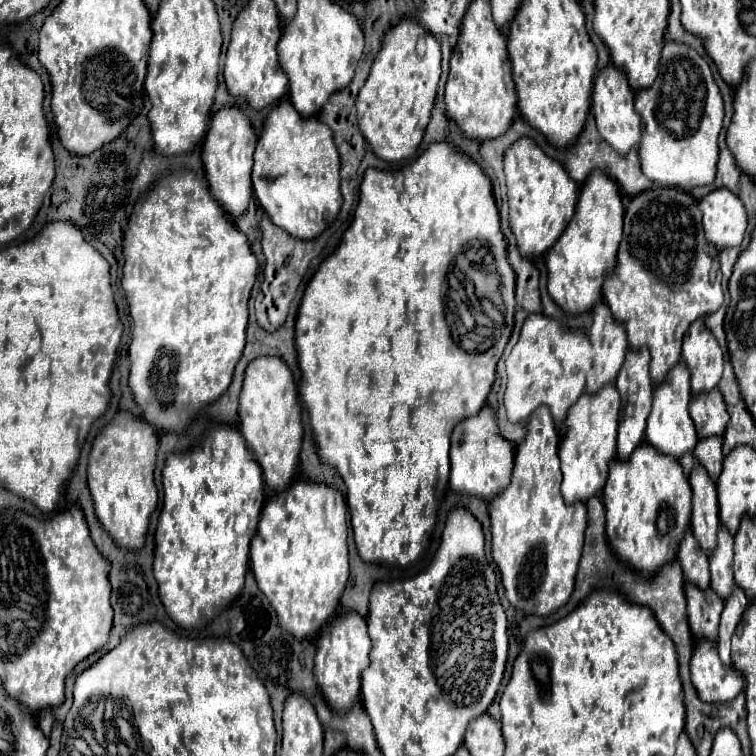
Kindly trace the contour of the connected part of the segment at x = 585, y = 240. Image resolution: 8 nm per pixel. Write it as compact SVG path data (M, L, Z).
M594 169L584 181L576 205L576 213L556 245L546 253L548 293L552 301L566 313L586 313L602 295L602 277L616 263L618 245L622 241L624 205L620 187L606 173Z

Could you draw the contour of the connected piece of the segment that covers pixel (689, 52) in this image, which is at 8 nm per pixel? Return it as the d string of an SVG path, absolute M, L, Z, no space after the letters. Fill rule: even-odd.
M666 41L662 47L658 77L648 89L642 89L636 93L634 109L642 117L642 125L644 125L640 147L638 147L640 167L650 181L662 187L678 187L684 191L712 183L712 179L716 177L716 163L720 155L718 135L724 123L724 105L722 105L722 95L718 91L718 85L712 79L710 65L696 49L684 43ZM694 115L698 117L698 127L692 127Z

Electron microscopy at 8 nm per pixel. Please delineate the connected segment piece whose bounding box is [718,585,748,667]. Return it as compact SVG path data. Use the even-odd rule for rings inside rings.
M734 585L730 597L724 601L724 611L720 615L720 633L718 633L718 649L720 649L720 659L724 661L726 667L730 667L730 639L736 631L736 625L748 605L746 593Z

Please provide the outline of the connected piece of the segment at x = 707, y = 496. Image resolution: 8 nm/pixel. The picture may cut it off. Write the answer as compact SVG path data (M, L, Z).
M698 461L694 463L688 481L692 487L692 533L696 541L700 541L700 547L710 553L710 545L716 543L716 529L720 527L716 485Z

